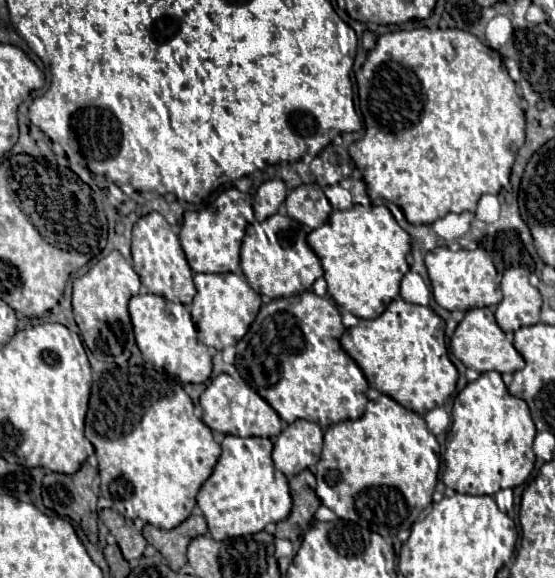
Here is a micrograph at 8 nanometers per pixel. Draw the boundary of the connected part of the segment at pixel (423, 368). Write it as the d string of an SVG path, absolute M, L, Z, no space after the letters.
M396 297L380 317L362 319L356 327L346 329L340 345L364 371L370 387L424 415L434 407L442 407L456 389L458 371L448 357L444 329L444 319L430 307L404 303Z

